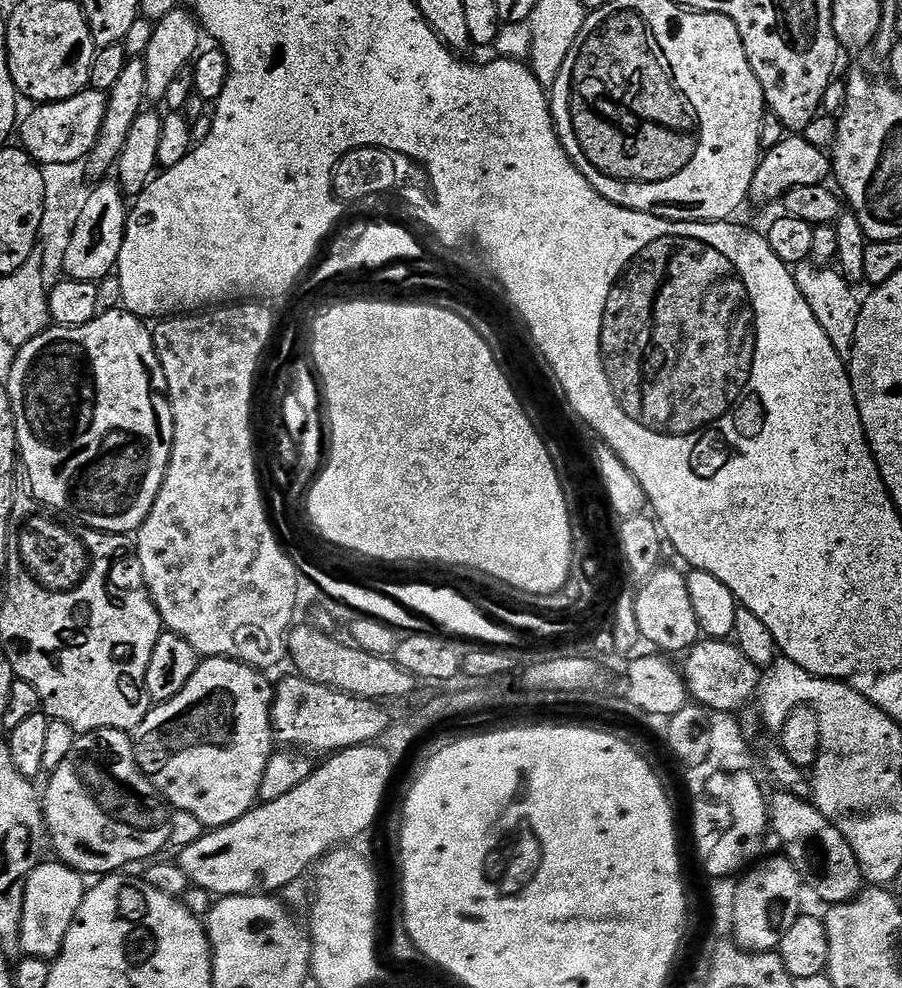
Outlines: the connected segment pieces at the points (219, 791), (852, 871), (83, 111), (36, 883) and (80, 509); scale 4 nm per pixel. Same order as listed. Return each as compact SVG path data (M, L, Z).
M209 656L201 659L200 665L194 670L190 682L174 694L174 698L157 703L149 707L144 721L131 733L132 749L136 755L136 765L140 771L151 780L154 787L159 790L161 796L175 811L194 814L198 822L202 822L205 829L221 828L238 818L242 818L251 808L256 807L260 800L260 787L262 786L262 774L266 774L266 762L274 751L274 733L272 731L272 697L274 695L273 681L268 681L263 671L252 668L249 664L243 664L241 660L227 660L221 656Z
M783 790L773 791L767 801L768 822L771 835L776 835L780 839L783 855L791 860L792 865L798 870L803 887L808 888L820 900L825 900L825 905L844 904L847 900L854 900L862 891L862 877L858 858L854 850L850 850L850 842L842 838L842 830L838 830L816 809L811 799L803 800L794 794Z
M89 87L69 100L59 100L53 104L41 104L33 107L28 117L23 117L18 128L18 140L25 152L45 166L54 163L78 163L92 153L92 147L98 142L102 122L106 118L108 93Z
M41 862L36 869L28 875L28 881L24 887L24 905L22 906L22 938L20 939L20 950L24 956L33 956L39 960L49 962L59 956L62 946L66 942L66 934L78 914L78 906L82 906L84 893L86 891L85 877L75 872L69 864L59 862Z
M120 306L113 312L103 312L89 318L85 324L67 326L68 328L50 326L42 334L38 334L38 338L26 342L26 346L17 351L6 387L12 403L12 417L16 420L18 460L22 465L22 472L24 468L25 474L28 475L28 484L32 487L33 494L45 504L43 507L56 514L76 511L86 527L97 528L97 533L100 534L132 534L142 526L146 514L150 514L158 498L158 490L166 478L174 442L174 414L168 401L166 374L152 344L152 332L144 325L147 323Z

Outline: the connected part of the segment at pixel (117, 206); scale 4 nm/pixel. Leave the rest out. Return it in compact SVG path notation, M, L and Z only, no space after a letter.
M100 182L97 188L91 189L86 206L83 207L81 217L78 218L78 224L74 227L63 268L63 275L68 280L101 282L100 280L106 279L108 275L113 275L116 264L120 260L130 208L119 183L104 183L108 182Z

